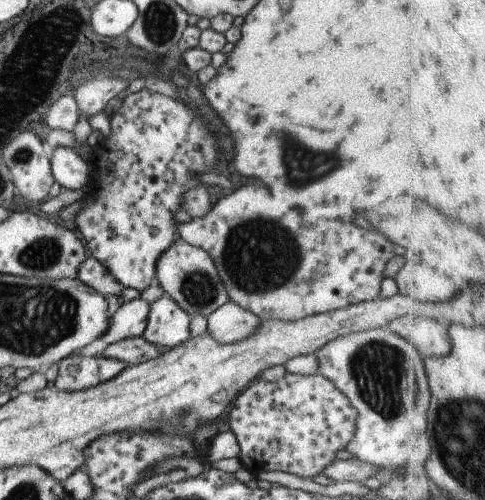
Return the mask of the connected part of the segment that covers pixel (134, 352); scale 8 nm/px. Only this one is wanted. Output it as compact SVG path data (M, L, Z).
M137 336L109 344L99 356L123 360L129 366L134 366L138 363L157 359L167 350L169 349L163 349L163 347L159 347L157 344L148 342L145 336Z

